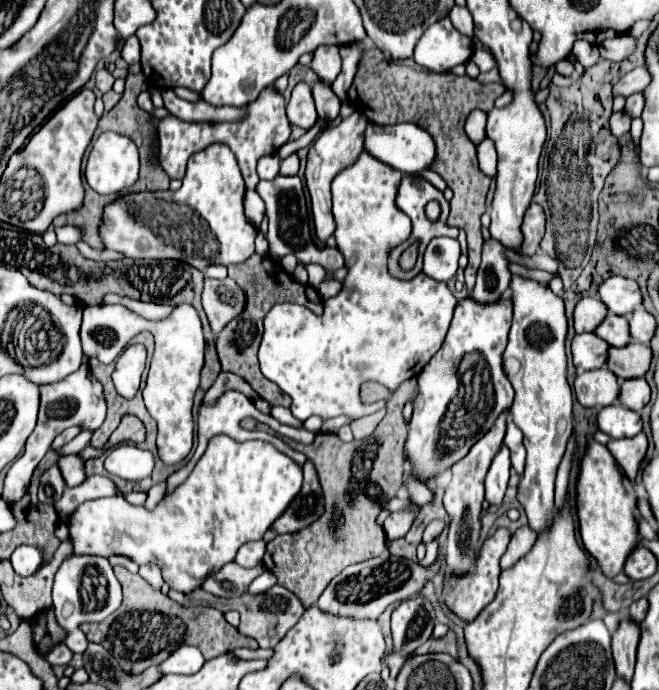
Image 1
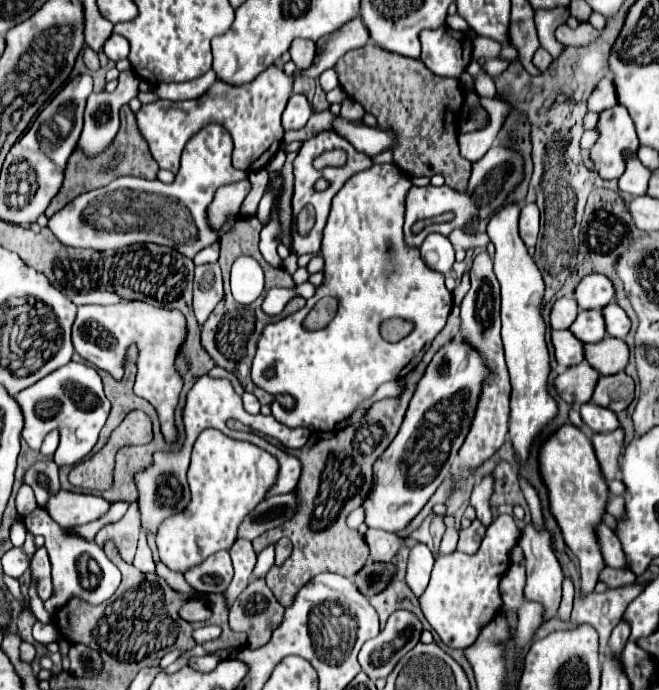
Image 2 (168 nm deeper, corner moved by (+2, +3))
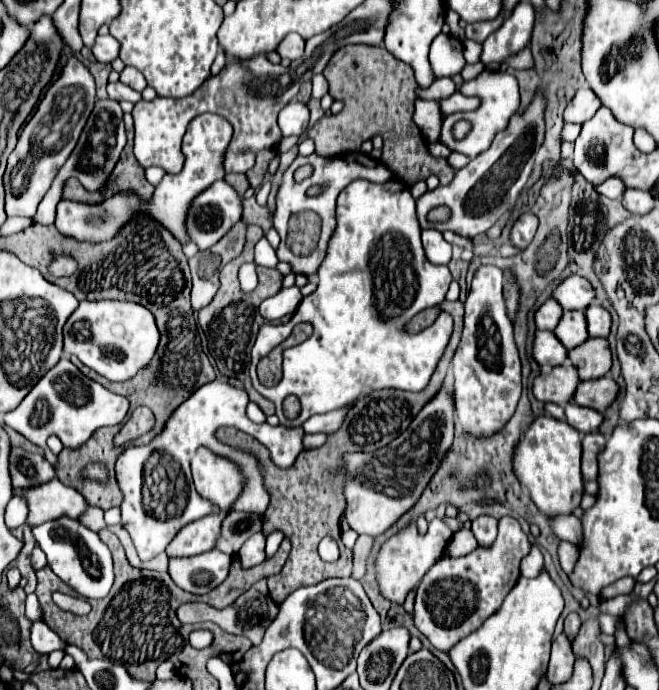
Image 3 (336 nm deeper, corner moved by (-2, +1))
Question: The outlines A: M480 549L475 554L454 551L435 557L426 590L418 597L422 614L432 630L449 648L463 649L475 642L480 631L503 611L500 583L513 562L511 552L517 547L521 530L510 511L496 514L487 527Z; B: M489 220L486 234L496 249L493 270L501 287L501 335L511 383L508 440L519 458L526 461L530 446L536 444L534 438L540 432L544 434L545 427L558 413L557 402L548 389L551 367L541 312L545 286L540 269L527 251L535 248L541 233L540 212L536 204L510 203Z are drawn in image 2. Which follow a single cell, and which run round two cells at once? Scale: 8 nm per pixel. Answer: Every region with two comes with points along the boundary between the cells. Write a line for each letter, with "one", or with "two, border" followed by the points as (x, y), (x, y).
A: one
B: two, border (521, 205), (518, 214), (518, 234), (527, 247)

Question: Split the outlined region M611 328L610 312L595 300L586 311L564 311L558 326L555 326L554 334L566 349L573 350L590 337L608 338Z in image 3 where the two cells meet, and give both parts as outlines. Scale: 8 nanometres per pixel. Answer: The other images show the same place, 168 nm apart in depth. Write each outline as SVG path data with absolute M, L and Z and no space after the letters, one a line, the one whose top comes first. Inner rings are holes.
M595 300L590 303L585 311L587 320L587 332L592 338L608 338L612 328L612 316L610 312Z
M564 311L558 326L555 326L554 334L568 350L587 342L591 336L587 332L585 311Z

